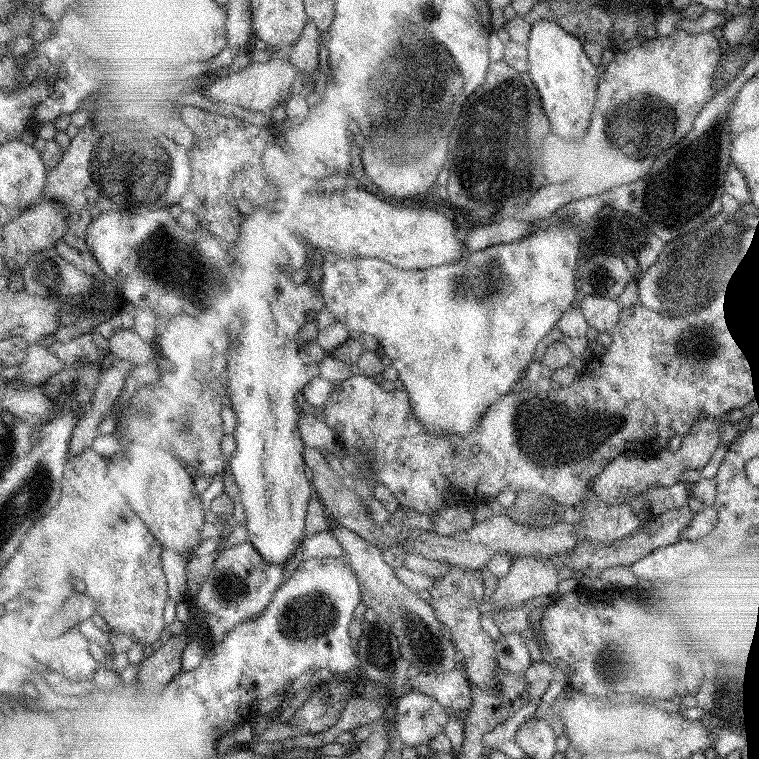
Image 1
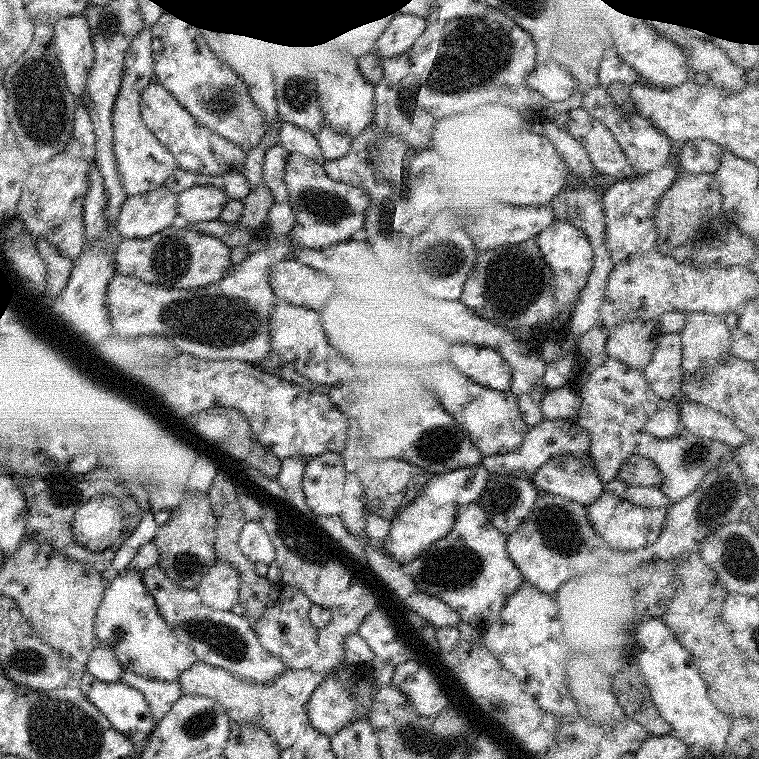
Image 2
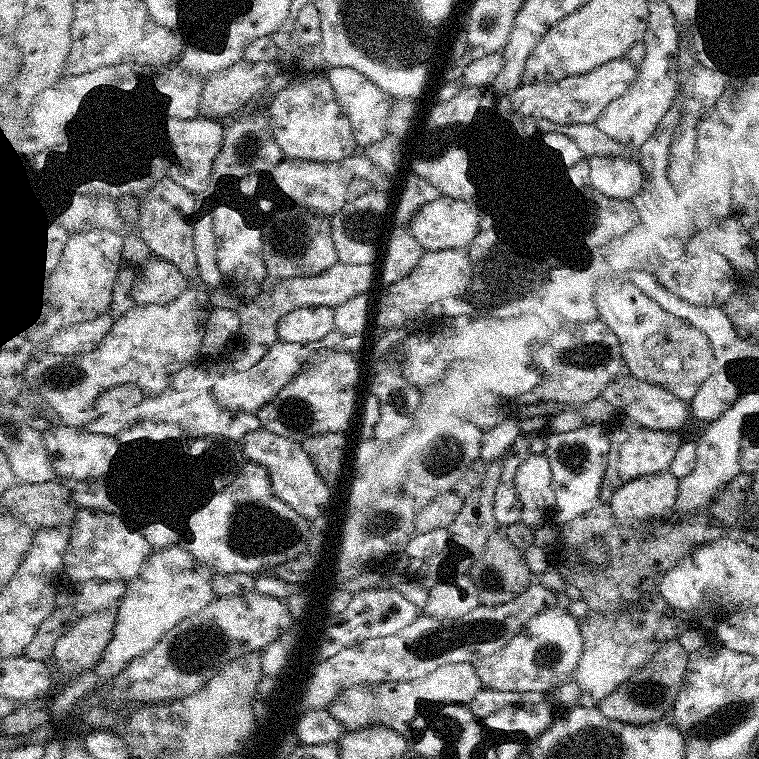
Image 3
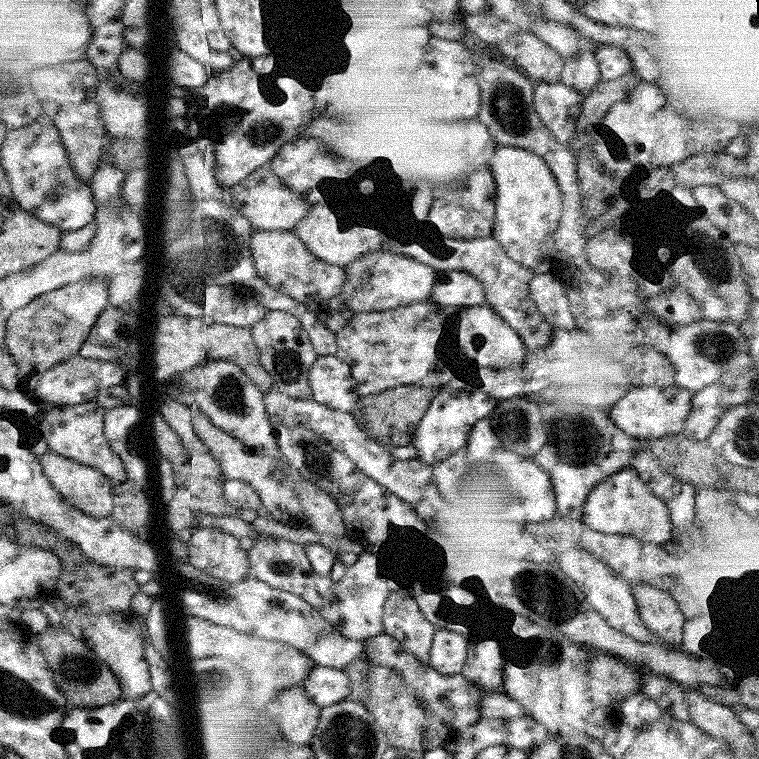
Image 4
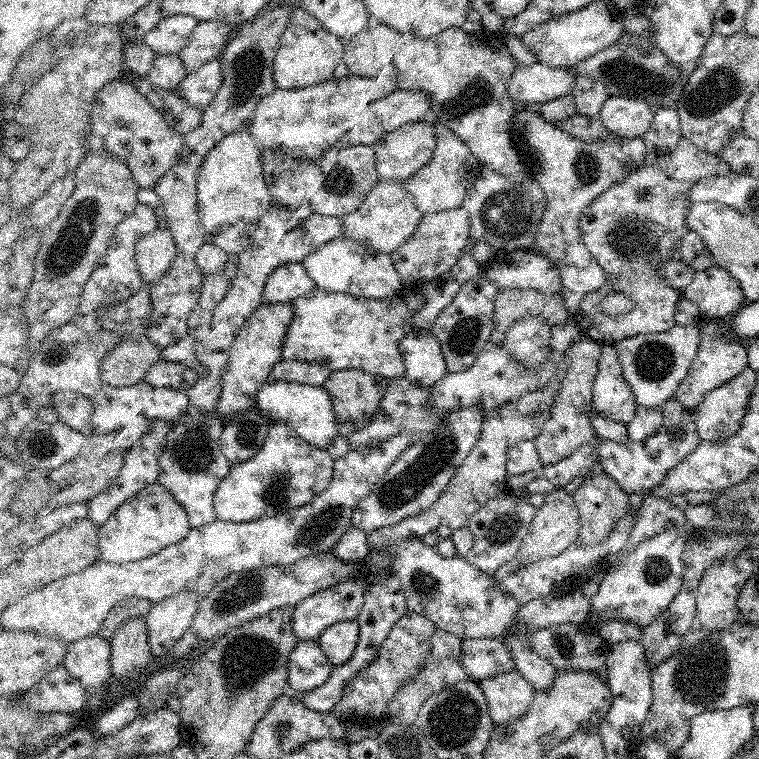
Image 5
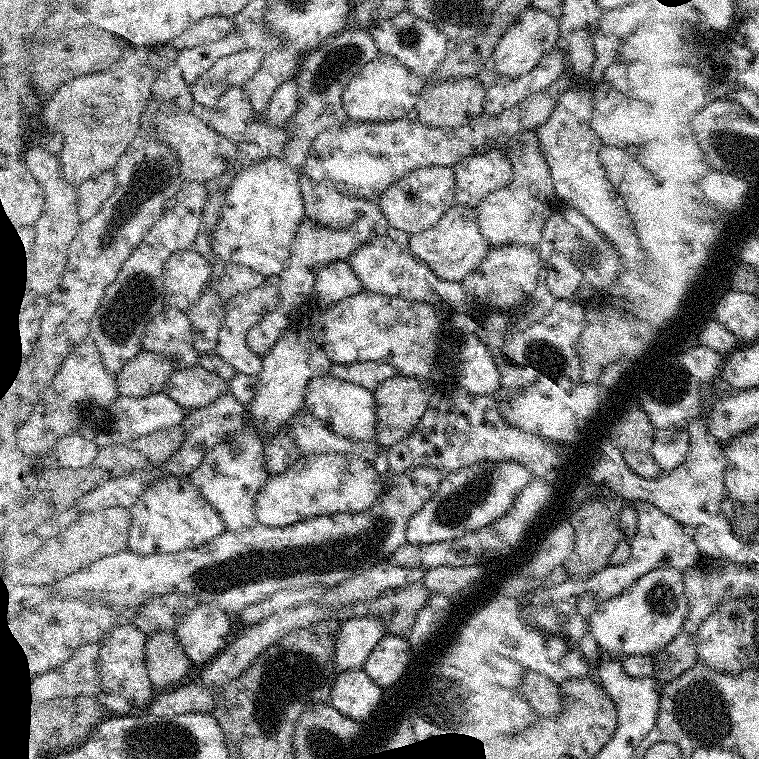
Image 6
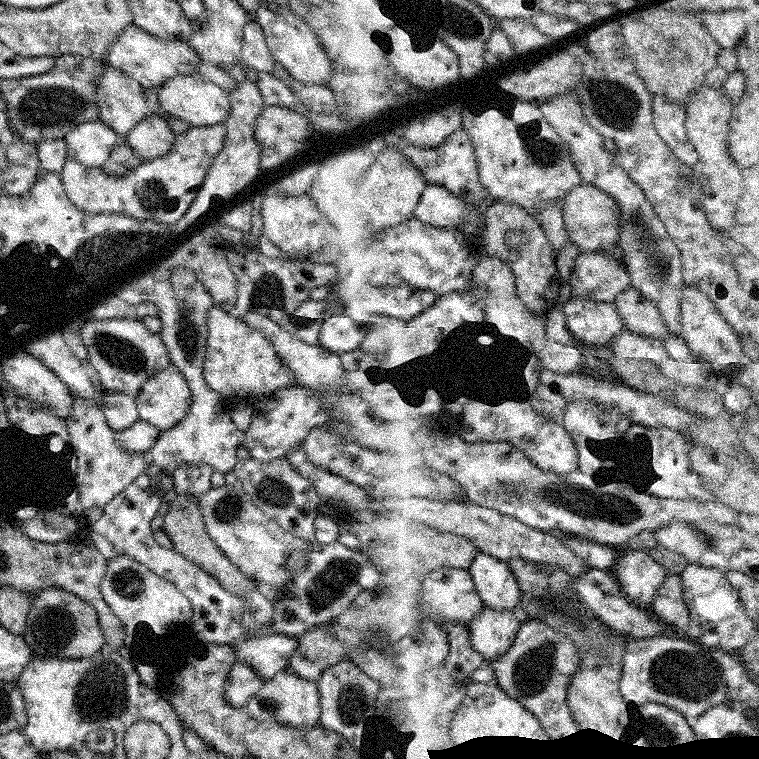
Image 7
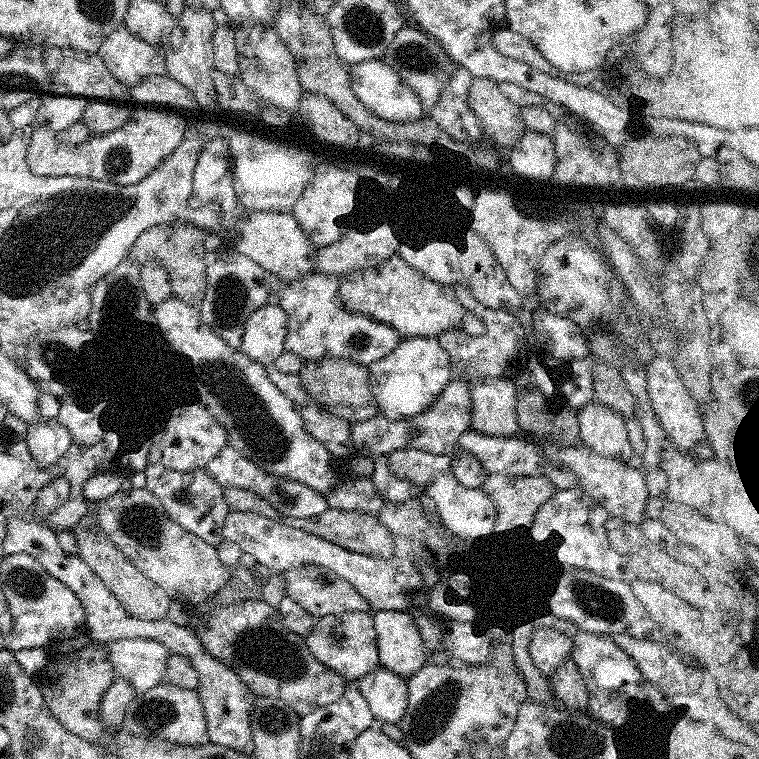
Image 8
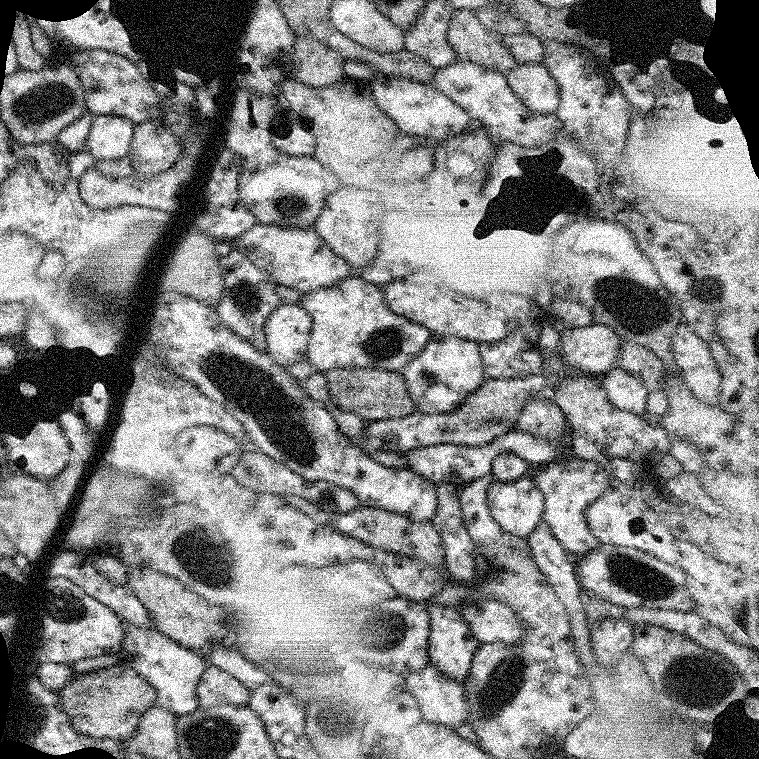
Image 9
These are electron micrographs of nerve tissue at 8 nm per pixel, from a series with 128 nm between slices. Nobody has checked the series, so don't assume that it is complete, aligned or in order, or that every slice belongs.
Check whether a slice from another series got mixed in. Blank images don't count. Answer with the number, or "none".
1

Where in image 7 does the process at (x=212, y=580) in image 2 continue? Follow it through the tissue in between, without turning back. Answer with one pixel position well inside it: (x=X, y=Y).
(x=255, y=544)

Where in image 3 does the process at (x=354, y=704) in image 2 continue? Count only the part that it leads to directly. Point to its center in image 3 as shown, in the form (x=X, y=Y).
(x=319, y=728)

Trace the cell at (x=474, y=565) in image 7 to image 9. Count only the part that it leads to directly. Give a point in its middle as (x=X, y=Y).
(x=451, y=646)

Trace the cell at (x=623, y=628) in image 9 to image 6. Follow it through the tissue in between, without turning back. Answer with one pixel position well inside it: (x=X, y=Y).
(x=201, y=635)

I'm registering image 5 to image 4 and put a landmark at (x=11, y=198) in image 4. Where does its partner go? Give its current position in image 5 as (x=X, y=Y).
(x=751, y=106)

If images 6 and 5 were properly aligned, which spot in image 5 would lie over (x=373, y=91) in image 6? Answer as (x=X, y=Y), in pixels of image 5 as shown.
(x=307, y=55)

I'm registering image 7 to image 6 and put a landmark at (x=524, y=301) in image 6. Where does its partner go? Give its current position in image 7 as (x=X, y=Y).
(x=278, y=248)

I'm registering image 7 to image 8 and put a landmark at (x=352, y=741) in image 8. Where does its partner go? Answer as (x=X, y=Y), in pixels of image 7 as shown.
(x=463, y=695)

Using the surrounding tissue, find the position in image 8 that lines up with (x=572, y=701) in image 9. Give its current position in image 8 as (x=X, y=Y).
(x=510, y=716)

